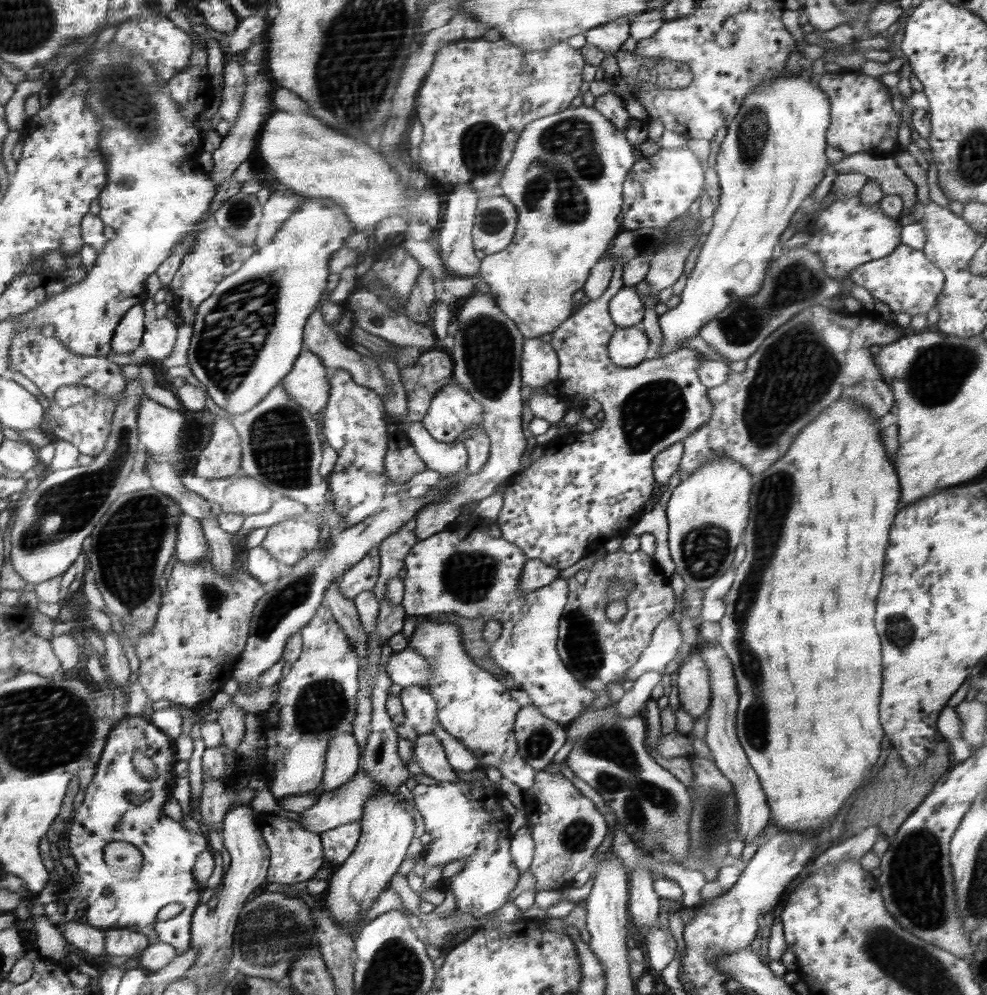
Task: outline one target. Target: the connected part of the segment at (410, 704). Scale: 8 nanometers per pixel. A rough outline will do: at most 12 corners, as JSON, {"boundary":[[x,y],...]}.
{"boundary":[[427,688],[400,692],[406,722],[416,734],[433,734],[436,699]]}

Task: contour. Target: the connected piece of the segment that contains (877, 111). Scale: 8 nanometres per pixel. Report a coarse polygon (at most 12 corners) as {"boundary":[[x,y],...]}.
{"boundary":[[862,72],[822,76],[828,146],[848,155],[896,141],[893,89]]}

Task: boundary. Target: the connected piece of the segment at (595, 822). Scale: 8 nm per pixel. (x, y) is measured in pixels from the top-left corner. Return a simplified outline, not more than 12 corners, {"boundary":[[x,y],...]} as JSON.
{"boundary":[[568,778],[522,789],[536,890],[565,888],[608,832]]}

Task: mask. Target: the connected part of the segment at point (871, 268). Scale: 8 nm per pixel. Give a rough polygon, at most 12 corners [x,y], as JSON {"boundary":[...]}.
{"boundary":[[901,243],[849,280],[893,314],[927,315],[945,288],[941,267]]}

